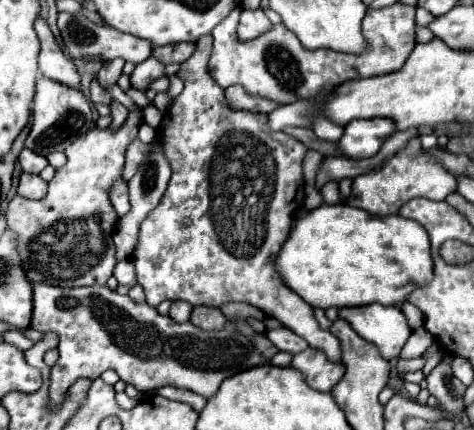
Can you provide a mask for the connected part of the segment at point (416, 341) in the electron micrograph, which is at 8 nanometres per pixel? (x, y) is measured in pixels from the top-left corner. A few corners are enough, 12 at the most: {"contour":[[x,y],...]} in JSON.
{"contour":[[423,326],[414,330],[400,358],[422,356],[434,337]]}

